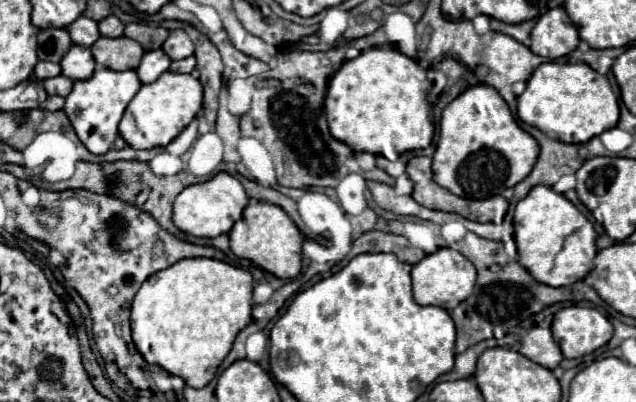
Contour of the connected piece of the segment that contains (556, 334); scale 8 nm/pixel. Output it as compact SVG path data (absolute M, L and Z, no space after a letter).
M561 308L551 324L553 338L559 342L565 358L581 358L607 344L613 336L613 324L595 308Z

